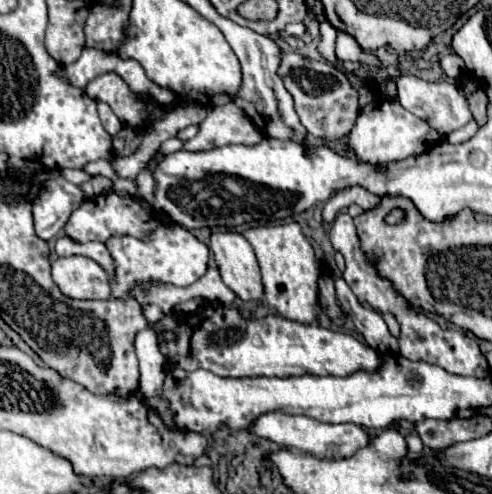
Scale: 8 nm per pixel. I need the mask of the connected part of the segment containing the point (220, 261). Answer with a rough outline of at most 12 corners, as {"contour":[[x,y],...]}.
{"contour":[[212,232],[224,284],[242,300],[264,296],[258,260],[238,232]]}

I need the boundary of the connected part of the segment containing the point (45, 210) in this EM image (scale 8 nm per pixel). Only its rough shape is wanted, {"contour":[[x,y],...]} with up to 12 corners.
{"contour":[[64,176],[34,200],[36,234],[54,238],[84,198]]}

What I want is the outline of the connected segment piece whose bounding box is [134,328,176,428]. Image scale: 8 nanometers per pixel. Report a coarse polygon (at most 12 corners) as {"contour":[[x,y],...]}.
{"contour":[[154,330],[134,338],[140,362],[140,400],[170,428],[168,402],[160,396],[166,358]]}

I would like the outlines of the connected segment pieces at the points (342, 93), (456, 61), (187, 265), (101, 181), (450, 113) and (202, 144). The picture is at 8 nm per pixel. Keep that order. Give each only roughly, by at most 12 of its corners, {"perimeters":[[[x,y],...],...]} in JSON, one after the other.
{"perimeters":[[[284,52],[278,74],[310,134],[340,140],[358,116],[344,72]],[[458,54],[440,58],[440,68],[454,80],[464,70]],[[166,222],[148,242],[106,242],[114,298],[136,282],[188,286],[208,268],[208,246]],[[92,176],[78,184],[86,196],[98,196],[112,190],[112,180]],[[392,78],[400,104],[450,134],[472,120],[456,84]],[[234,102],[210,108],[182,146],[260,144],[262,132]]]}

